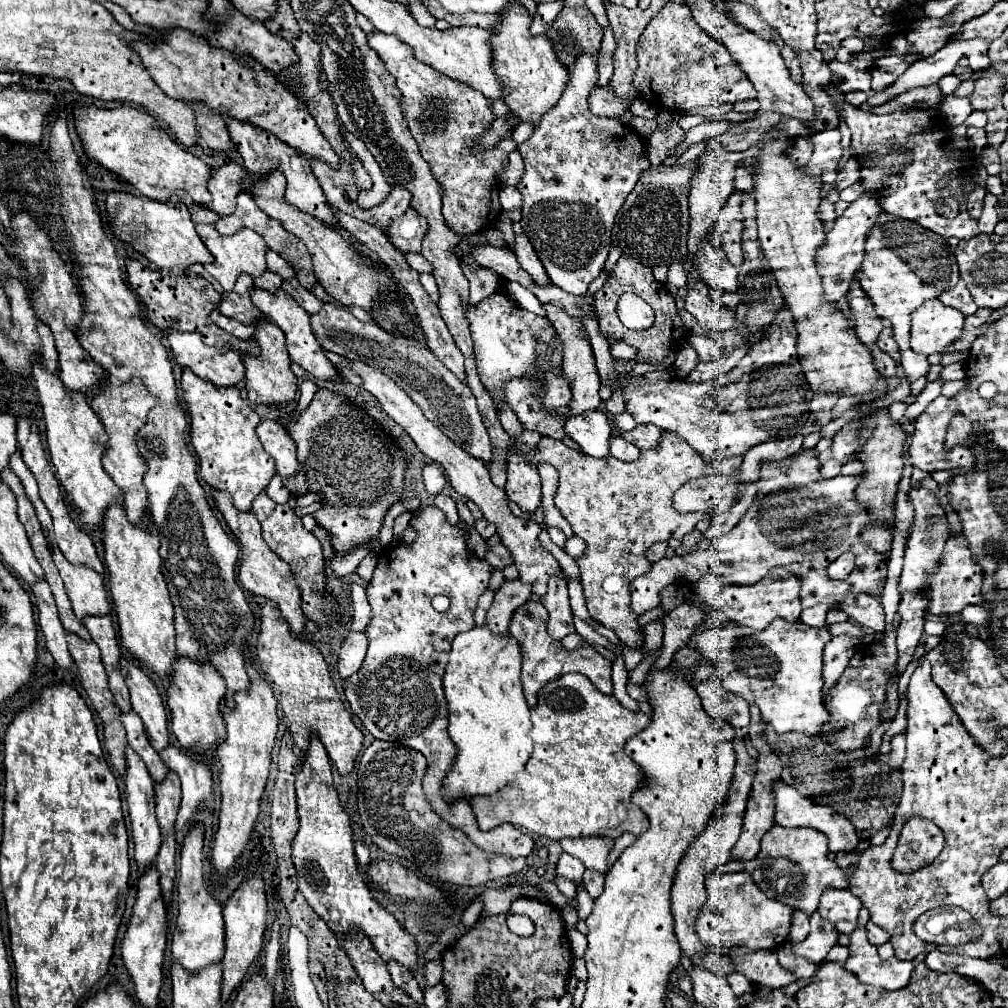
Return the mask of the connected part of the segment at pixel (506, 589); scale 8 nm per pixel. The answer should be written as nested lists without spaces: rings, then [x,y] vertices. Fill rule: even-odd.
[[[504,579],[500,589],[496,591],[492,607],[488,609],[486,625],[498,635],[506,633],[508,623],[512,619],[512,613],[520,605],[530,601],[530,597],[532,597],[532,585],[530,583],[522,583],[520,579]]]

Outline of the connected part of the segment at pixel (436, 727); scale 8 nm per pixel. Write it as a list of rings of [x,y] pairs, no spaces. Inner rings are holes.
[[[424,507],[418,515],[412,519],[414,529],[418,531],[418,537],[410,545],[390,545],[380,551],[378,565],[374,569],[374,577],[366,589],[370,605],[372,605],[372,619],[366,627],[366,637],[368,637],[368,653],[366,659],[360,667],[358,673],[354,673],[350,679],[344,681],[344,695],[346,701],[352,709],[352,713],[362,721],[366,731],[374,739],[382,741],[396,741],[396,743],[406,743],[408,747],[420,751],[426,761],[428,769],[424,775],[424,793],[440,819],[462,831],[466,837],[472,839],[478,847],[490,853],[500,853],[500,855],[510,855],[510,857],[528,857],[532,853],[532,837],[522,833],[510,823],[498,825],[496,831],[480,831],[476,817],[468,805],[468,801],[456,799],[456,801],[446,801],[444,797],[444,777],[452,769],[454,757],[458,753],[458,747],[450,743],[448,735],[448,703],[442,687],[442,677],[444,669],[448,663],[448,653],[452,647],[452,639],[456,633],[468,631],[474,625],[474,609],[478,603],[478,597],[484,593],[488,587],[488,579],[492,573],[492,567],[482,559],[482,561],[470,561],[470,551],[466,547],[466,533],[448,523],[446,515],[438,507]],[[434,595],[446,595],[450,599],[450,609],[444,613],[438,613],[430,601]]]

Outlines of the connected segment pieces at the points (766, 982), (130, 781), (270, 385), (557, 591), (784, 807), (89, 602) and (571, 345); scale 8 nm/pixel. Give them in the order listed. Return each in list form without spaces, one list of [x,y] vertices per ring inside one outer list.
[[[730,947],[728,957],[732,959],[734,969],[750,983],[774,989],[796,981],[790,971],[778,965],[776,951],[750,951],[746,947]]]
[[[128,747],[126,749],[126,761],[128,761],[128,773],[126,773],[126,797],[128,797],[128,813],[132,821],[132,839],[134,839],[134,859],[138,863],[140,873],[146,871],[160,849],[162,833],[156,821],[156,803],[154,803],[154,781],[150,779],[150,773],[146,771],[146,765],[142,759]]]
[[[262,319],[254,325],[254,335],[252,341],[258,343],[260,353],[258,355],[242,355],[244,367],[246,367],[246,391],[248,391],[248,399],[256,405],[264,403],[264,405],[284,405],[288,401],[294,399],[296,389],[298,389],[298,379],[294,377],[294,373],[290,371],[290,357],[286,351],[286,341],[284,341],[284,333],[280,331],[278,325]]]
[[[558,577],[550,579],[548,593],[540,601],[550,613],[550,621],[548,621],[550,637],[560,641],[562,637],[574,633],[574,617],[572,617],[570,603],[568,603],[566,579],[558,579]]]
[[[780,779],[772,783],[772,795],[774,795],[774,823],[780,823],[784,827],[814,827],[828,837],[830,851],[834,851],[834,853],[854,851],[854,847],[858,843],[856,829],[852,827],[852,823],[846,817],[836,813],[830,805],[818,805],[810,797],[802,797],[794,787],[786,785]]]
[[[58,547],[52,551],[52,557],[64,581],[76,617],[82,621],[88,615],[108,615],[110,599],[104,589],[102,577],[96,571],[90,571],[88,567],[70,565],[58,551]]]
[[[546,303],[546,317],[552,321],[552,325],[556,327],[556,333],[562,341],[562,353],[564,353],[564,361],[562,361],[562,369],[566,371],[566,379],[570,379],[570,387],[572,387],[572,415],[578,415],[582,411],[590,411],[590,409],[598,409],[598,405],[602,403],[598,389],[600,389],[600,377],[598,377],[598,369],[596,369],[596,361],[594,361],[594,353],[588,341],[588,333],[586,329],[580,325],[572,325],[572,331],[568,329],[568,315],[560,309],[554,307],[552,303]]]

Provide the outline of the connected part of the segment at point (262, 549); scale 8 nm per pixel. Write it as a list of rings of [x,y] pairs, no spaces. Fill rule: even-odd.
[[[214,491],[214,501],[218,511],[224,515],[230,531],[236,535],[236,541],[242,549],[242,561],[240,561],[240,583],[246,591],[254,593],[254,595],[262,595],[266,599],[272,599],[280,611],[282,617],[290,623],[294,633],[302,633],[304,631],[304,615],[300,609],[300,591],[292,579],[292,571],[288,567],[286,561],[282,561],[270,547],[268,543],[262,539],[262,525],[256,519],[256,515],[252,511],[238,511],[232,503],[232,497],[226,491]]]

